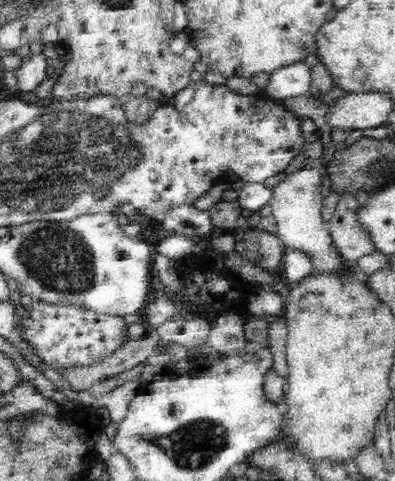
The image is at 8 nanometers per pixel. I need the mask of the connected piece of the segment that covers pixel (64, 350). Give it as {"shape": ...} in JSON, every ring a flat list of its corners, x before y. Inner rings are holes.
{"shape":[[48,301,36,302,30,310,30,318,22,320,20,326,26,328,26,342,32,344,36,356,52,368,90,366,100,362,131,339,128,327,122,316,94,312,80,305,50,304]]}

